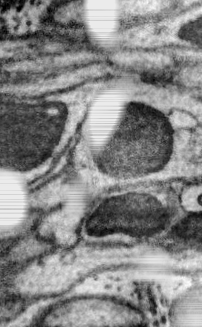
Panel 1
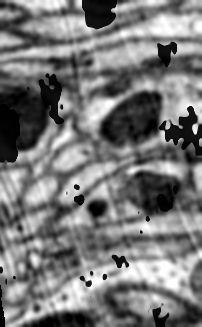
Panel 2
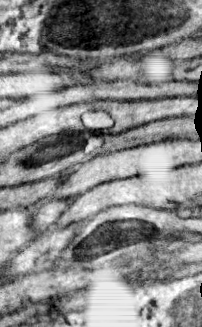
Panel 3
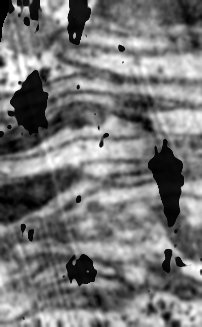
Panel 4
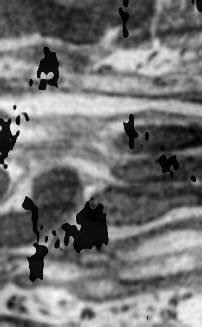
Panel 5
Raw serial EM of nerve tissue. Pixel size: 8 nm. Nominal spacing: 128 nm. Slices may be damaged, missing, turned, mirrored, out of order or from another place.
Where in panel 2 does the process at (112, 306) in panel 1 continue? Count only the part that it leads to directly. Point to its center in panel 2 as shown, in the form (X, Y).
(150, 304)

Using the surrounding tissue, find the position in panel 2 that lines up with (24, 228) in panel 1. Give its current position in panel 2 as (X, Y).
(29, 209)

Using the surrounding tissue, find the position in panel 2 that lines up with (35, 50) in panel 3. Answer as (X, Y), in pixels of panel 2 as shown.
(72, 8)

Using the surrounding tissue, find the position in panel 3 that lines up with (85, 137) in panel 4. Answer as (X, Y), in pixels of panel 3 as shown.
(61, 167)

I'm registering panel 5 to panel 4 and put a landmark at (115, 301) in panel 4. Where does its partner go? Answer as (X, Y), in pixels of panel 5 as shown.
(109, 284)

